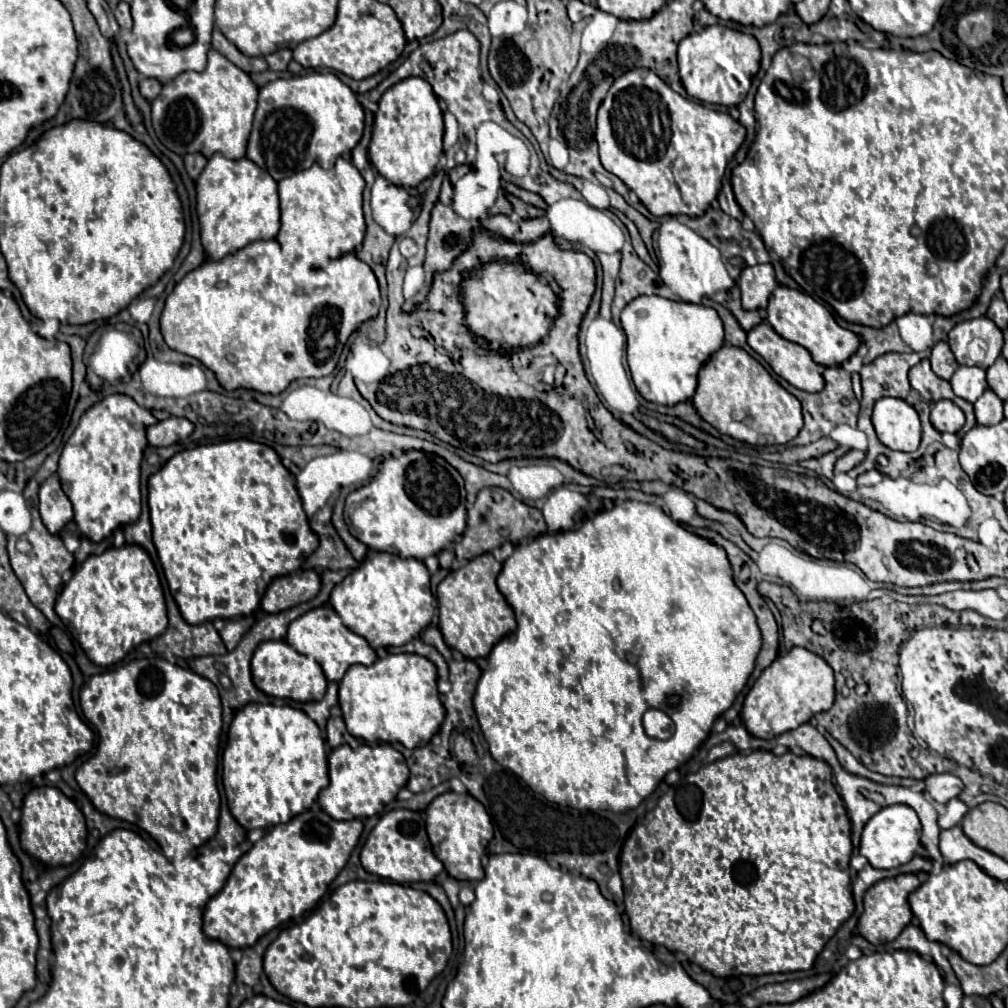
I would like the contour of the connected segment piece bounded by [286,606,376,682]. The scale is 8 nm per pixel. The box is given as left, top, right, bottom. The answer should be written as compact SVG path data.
M328 606L314 608L314 610L306 612L304 616L296 618L290 624L290 628L288 628L286 642L296 652L312 656L322 666L326 680L332 680L332 682L340 682L340 678L346 674L346 670L350 666L354 666L354 664L370 666L376 660L376 652L370 648L370 644L362 636L358 636L352 630L348 630L342 624L342 620L338 618L338 614L332 608L328 608Z

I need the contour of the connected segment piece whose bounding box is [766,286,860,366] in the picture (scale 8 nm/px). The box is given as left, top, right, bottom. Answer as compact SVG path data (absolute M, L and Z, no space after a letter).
M776 286L776 290L770 296L766 312L768 312L768 316L766 316L768 324L782 338L804 346L812 354L816 364L822 364L822 366L840 366L860 346L860 338L854 332L844 330L842 326L838 326L834 316L822 304L818 304L812 296L802 294L798 290L792 290L788 286Z

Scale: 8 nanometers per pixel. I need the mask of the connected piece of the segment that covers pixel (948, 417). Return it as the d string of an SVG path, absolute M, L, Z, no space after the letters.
M938 400L932 404L930 422L938 432L958 432L964 426L964 412L950 400Z

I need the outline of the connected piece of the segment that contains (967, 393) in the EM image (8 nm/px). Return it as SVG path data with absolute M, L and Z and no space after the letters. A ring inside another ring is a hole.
M960 366L954 372L950 384L952 384L954 394L968 400L968 402L976 402L982 396L982 392L988 388L986 372L978 366L972 366L972 368L970 366Z

